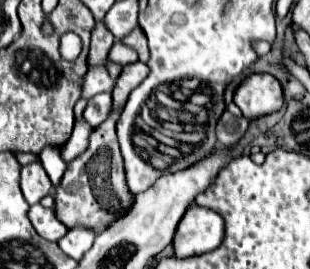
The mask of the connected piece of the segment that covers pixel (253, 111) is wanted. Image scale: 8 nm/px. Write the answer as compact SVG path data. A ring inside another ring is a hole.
M251 74L237 86L233 102L241 108L245 118L257 120L283 106L283 88L273 74Z

